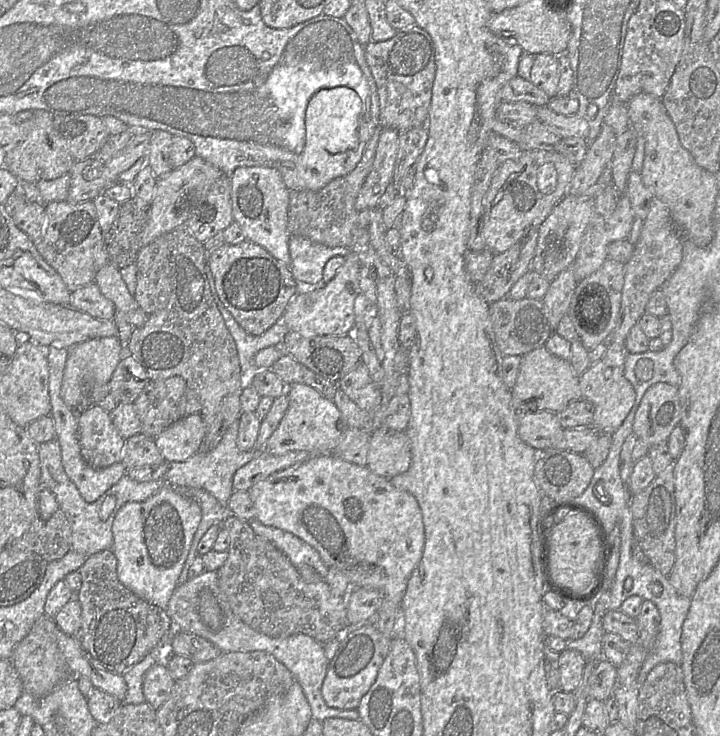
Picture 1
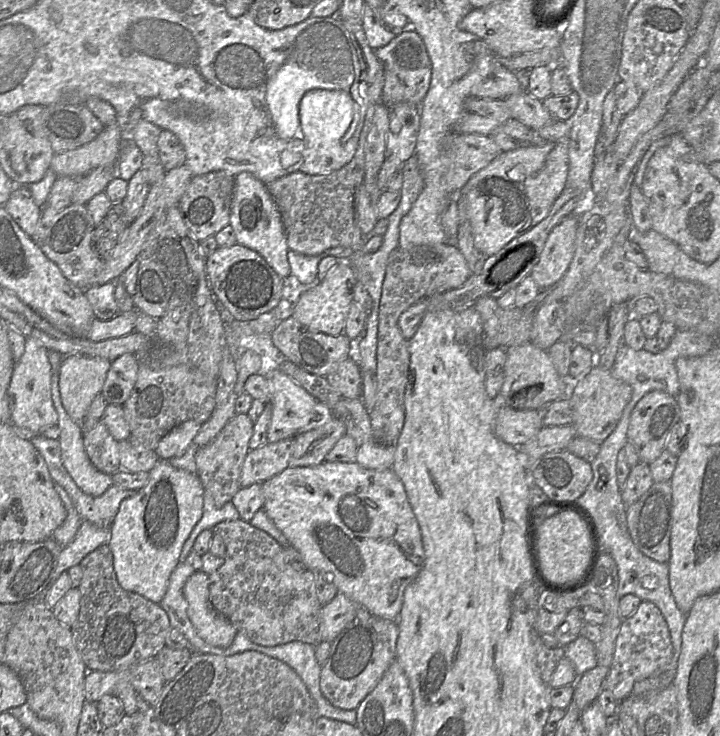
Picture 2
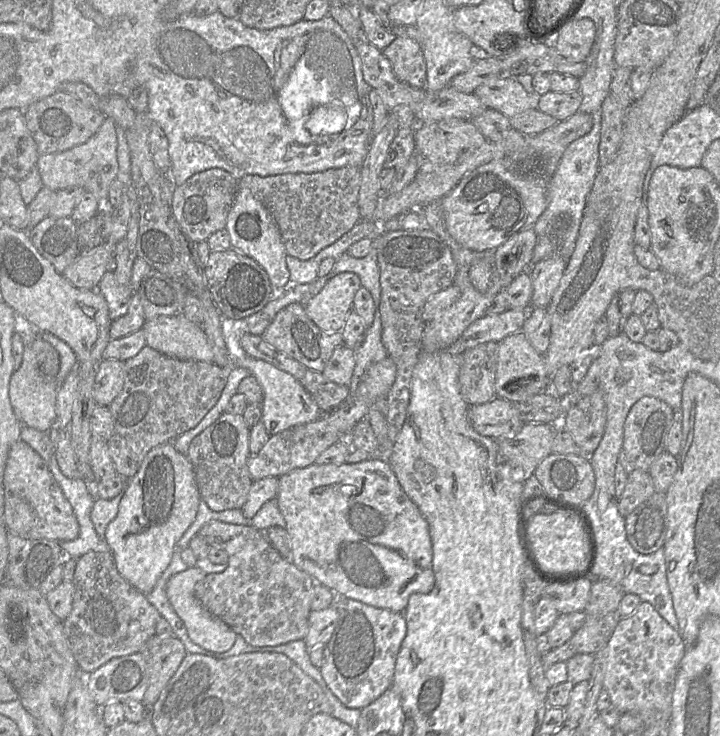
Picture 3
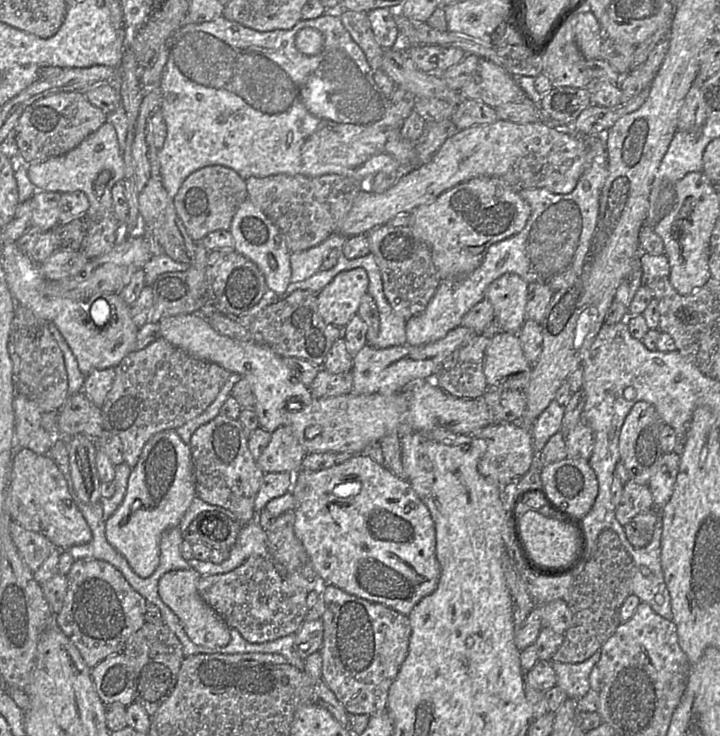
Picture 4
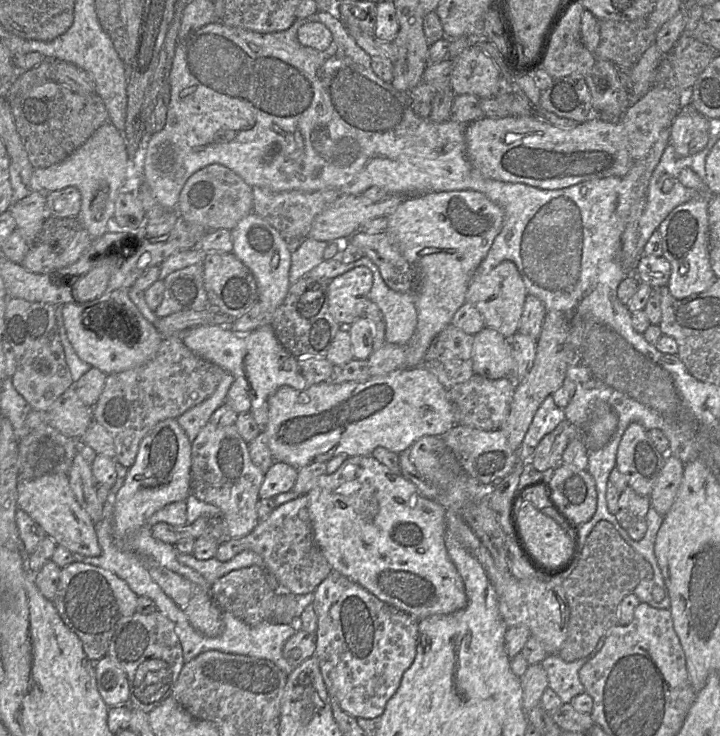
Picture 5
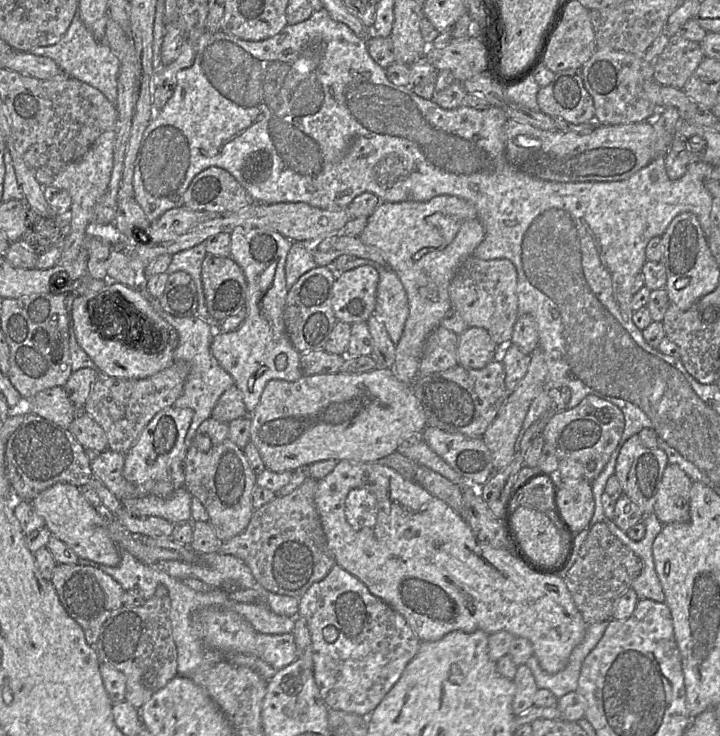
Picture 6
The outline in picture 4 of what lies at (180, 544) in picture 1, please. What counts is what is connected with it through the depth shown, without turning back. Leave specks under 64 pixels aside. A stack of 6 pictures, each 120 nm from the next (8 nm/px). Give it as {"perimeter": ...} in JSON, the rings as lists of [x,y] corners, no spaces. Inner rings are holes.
{"perimeter":[[[175,430],[158,432],[145,443],[139,460],[129,476],[127,490],[121,504],[105,522],[106,540],[127,560],[131,569],[139,577],[148,578],[159,565],[159,543],[162,533],[179,526],[195,497],[194,465],[189,445],[182,441]]]}

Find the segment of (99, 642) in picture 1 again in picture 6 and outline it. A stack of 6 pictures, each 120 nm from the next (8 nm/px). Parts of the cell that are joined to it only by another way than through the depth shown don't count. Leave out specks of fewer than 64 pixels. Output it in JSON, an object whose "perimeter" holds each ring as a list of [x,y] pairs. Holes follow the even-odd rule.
{"perimeter":[[[79,563],[57,564],[51,581],[67,614],[82,628],[87,644],[94,646],[104,622],[113,611],[122,607],[123,588],[102,570]]]}

